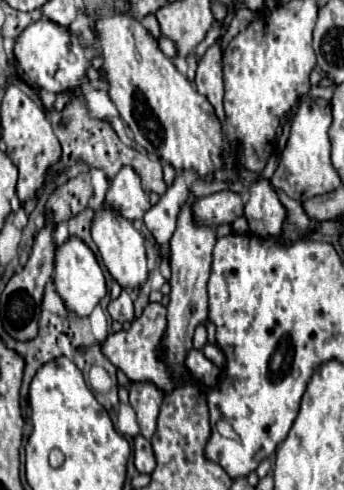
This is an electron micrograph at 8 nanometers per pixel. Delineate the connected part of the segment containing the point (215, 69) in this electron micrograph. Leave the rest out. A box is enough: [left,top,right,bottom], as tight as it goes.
[197,38,225,120]

